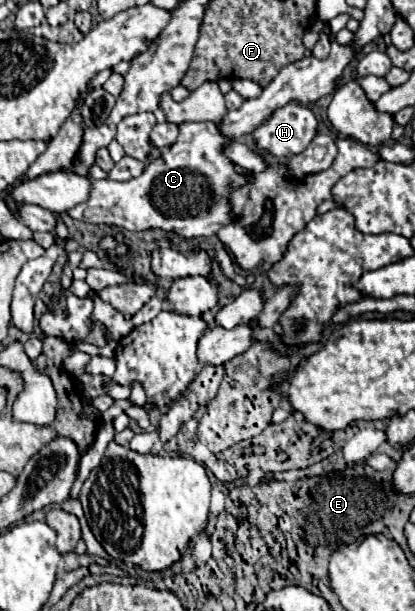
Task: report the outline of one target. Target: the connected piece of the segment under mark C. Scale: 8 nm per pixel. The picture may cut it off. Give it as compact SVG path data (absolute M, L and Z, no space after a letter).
M213 122L181 124L177 142L155 158L139 178L127 182L91 178L93 192L89 200L67 214L75 220L85 220L87 208L87 222L91 224L115 224L127 230L159 228L185 238L213 236L229 222L229 188L243 184L243 178L233 172L233 164L221 152L225 142L227 138L219 134Z

